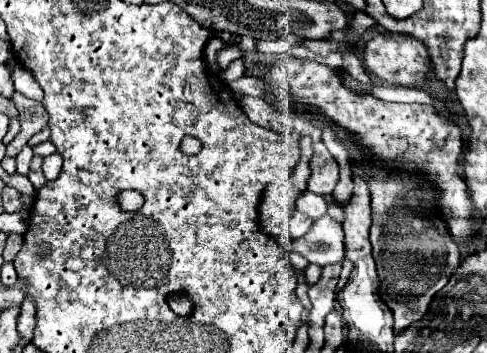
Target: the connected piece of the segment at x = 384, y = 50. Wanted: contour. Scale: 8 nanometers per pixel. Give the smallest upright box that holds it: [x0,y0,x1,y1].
[364,34,430,86]

